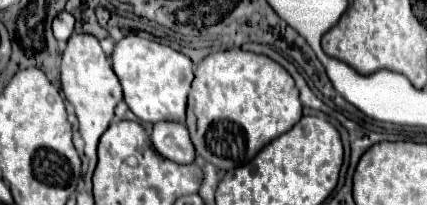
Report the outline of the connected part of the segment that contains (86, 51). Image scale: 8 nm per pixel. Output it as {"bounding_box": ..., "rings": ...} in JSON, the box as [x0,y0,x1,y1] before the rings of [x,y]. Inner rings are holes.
{"bounding_box":[62,33,122,151],"rings":[[[74,33],[66,45],[66,51],[62,55],[62,87],[66,99],[74,105],[76,117],[80,121],[80,135],[86,143],[84,151],[96,151],[98,139],[102,133],[108,129],[112,117],[114,117],[114,107],[122,101],[122,85],[112,71],[112,63],[102,51],[98,39],[94,35],[80,35]]]}

